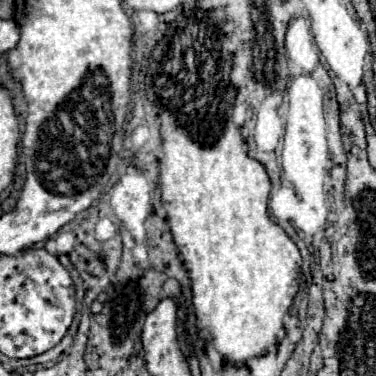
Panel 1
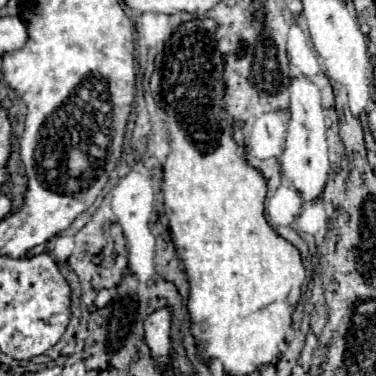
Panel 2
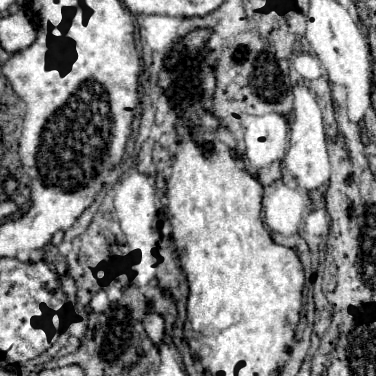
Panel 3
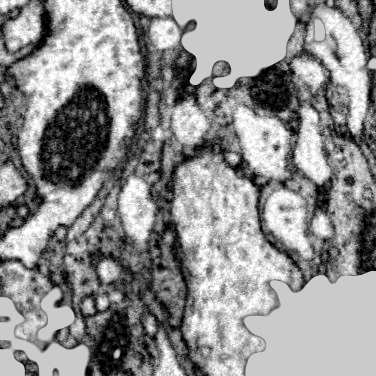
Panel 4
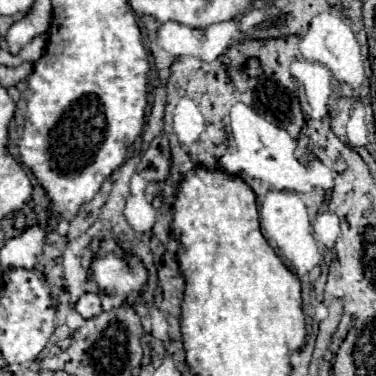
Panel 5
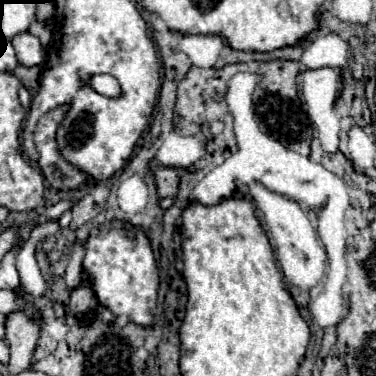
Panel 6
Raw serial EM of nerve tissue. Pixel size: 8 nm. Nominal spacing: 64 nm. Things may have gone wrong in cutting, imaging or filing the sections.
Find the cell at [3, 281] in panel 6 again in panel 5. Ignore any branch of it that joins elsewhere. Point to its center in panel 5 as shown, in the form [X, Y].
[23, 252]

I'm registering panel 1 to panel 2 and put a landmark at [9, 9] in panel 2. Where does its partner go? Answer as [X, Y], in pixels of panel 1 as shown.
[9, 9]

